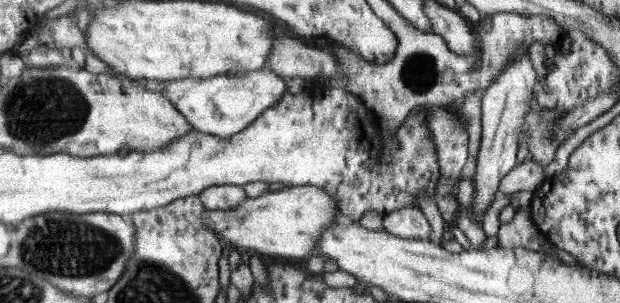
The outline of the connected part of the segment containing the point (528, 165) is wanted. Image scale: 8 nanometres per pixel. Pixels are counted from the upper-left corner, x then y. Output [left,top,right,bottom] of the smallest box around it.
[498,158,545,195]

